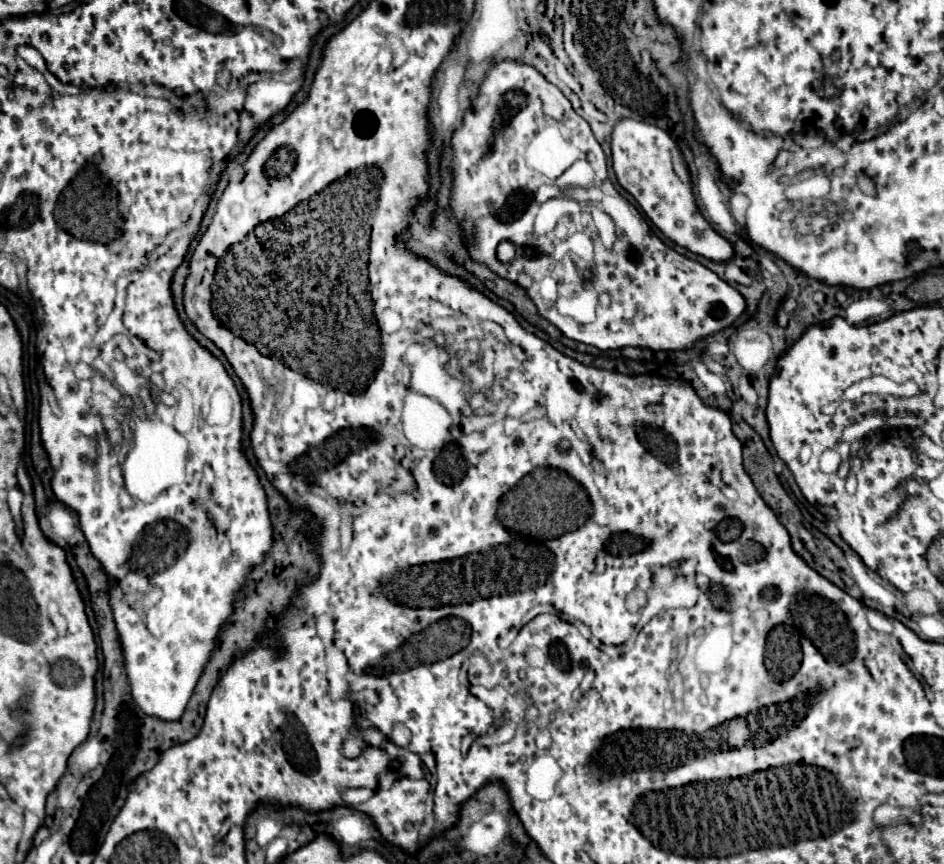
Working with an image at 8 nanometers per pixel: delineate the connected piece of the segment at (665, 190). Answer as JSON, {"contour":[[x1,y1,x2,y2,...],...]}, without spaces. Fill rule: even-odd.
{"contour":[[636,119,618,121,612,133,612,163,620,185,638,201,650,221,676,245,686,247,688,251,712,261,730,261,734,257,732,243,712,229,694,201,690,183,680,181,680,177,674,173,672,149,676,149,676,143,660,127],[632,169,640,173,638,183,632,183,628,179,628,171]]}

